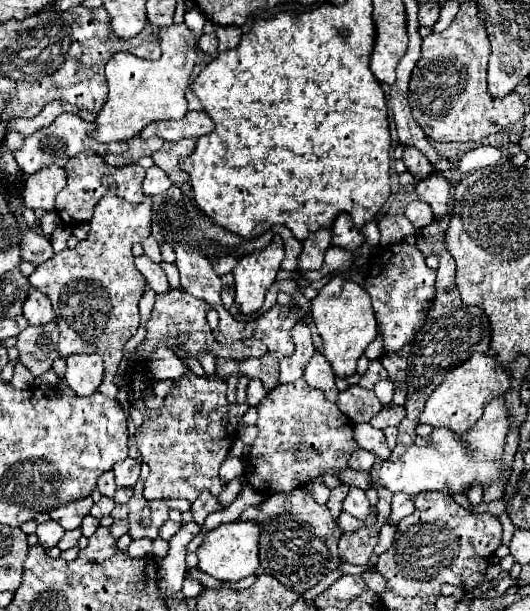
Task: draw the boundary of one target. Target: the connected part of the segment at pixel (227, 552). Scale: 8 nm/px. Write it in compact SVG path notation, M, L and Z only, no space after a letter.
M235 521L235 523L219 525L211 529L197 549L199 569L219 581L229 581L229 583L235 583L247 575L255 575L259 567L257 537L259 537L259 527L255 523Z

